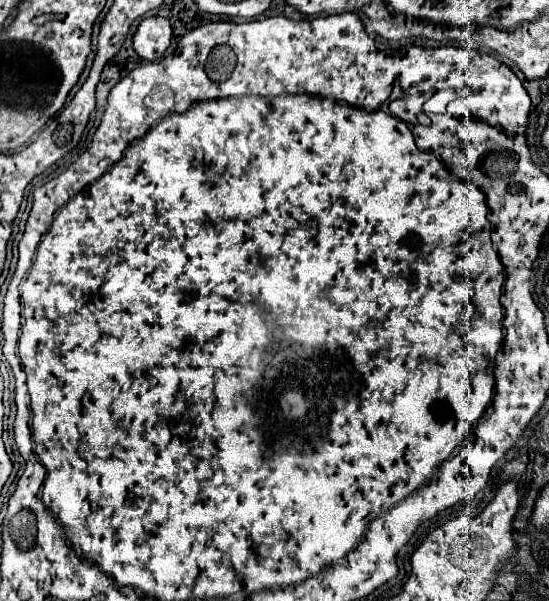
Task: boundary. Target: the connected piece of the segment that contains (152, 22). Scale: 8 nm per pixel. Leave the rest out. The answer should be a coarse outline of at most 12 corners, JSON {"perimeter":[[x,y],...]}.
{"perimeter":[[144,18],[134,34],[140,58],[158,62],[172,40],[166,18]]}

